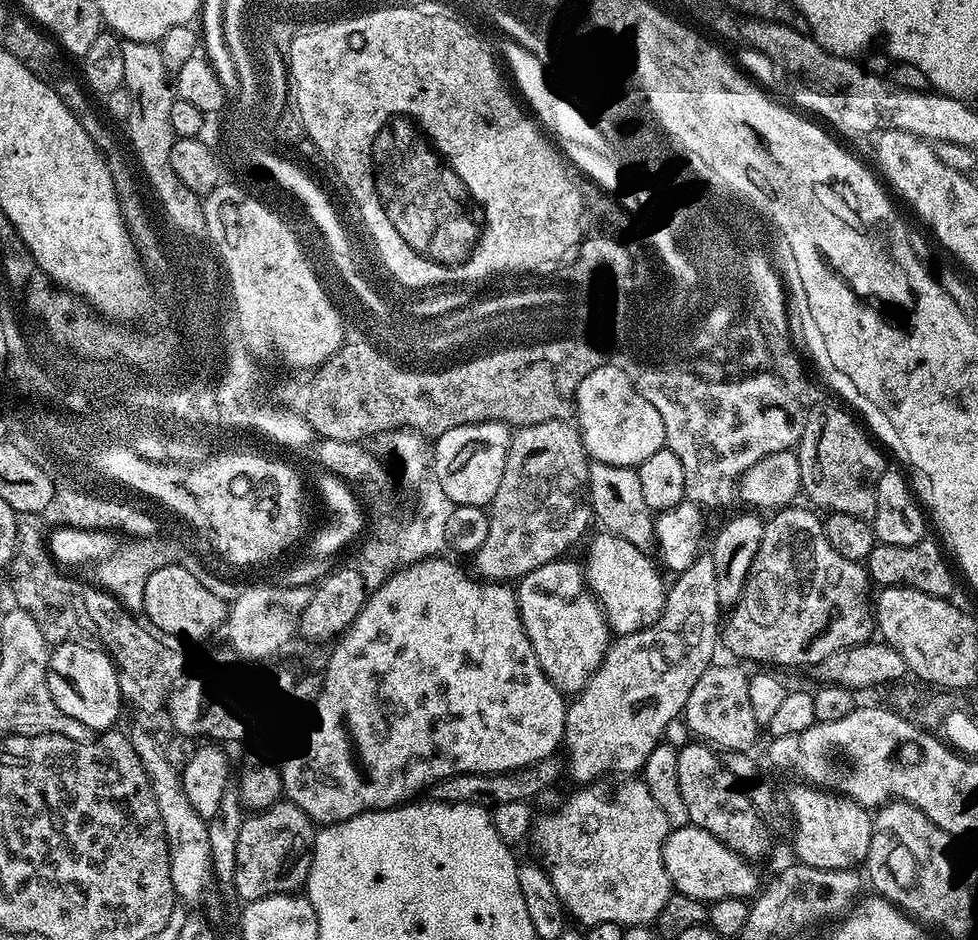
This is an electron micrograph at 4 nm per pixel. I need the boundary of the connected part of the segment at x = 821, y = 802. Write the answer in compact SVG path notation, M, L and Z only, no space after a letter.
M803 782L793 783L788 792L787 807L792 811L794 831L791 833L795 859L806 866L838 870L863 865L870 847L873 813L863 804L854 802L832 790Z

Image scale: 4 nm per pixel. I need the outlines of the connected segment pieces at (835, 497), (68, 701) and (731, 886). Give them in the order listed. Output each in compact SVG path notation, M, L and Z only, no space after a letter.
M824 402L807 409L800 443L795 449L800 463L800 487L803 495L808 495L807 503L817 509L824 508L825 513L868 518L876 505L878 478L882 478L886 470L885 453L875 443L872 445L868 441L869 433L852 421L853 413L840 408Z
M79 640L57 644L48 653L48 689L54 706L94 734L107 732L120 716L120 673L107 652Z
M695 826L669 831L662 846L662 862L673 889L695 900L711 902L722 898L752 898L762 887L755 863L730 850L718 838L714 838L714 834Z

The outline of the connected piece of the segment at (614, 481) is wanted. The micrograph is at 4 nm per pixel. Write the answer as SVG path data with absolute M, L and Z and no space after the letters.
M589 463L588 466L588 502L593 517L600 519L600 528L610 532L614 536L626 538L635 548L647 549L654 540L654 520L650 515L650 509L646 506L646 498L642 494L642 478L636 468L623 468L622 466L610 466L609 464Z

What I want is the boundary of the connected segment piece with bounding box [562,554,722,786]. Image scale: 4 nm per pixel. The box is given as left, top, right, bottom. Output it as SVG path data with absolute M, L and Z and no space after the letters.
M697 555L696 561L673 580L676 581L673 584L671 581L664 593L664 609L660 617L636 632L616 636L609 643L608 653L590 682L586 682L584 689L571 697L564 709L562 748L568 751L566 772L577 780L577 785L591 785L604 778L600 776L608 776L611 772L639 773L646 758L650 758L650 750L661 743L663 736L660 735L671 726L675 716L677 719L683 713L694 682L717 659L718 637L722 632L722 606L718 602L718 582L714 579L711 555Z

